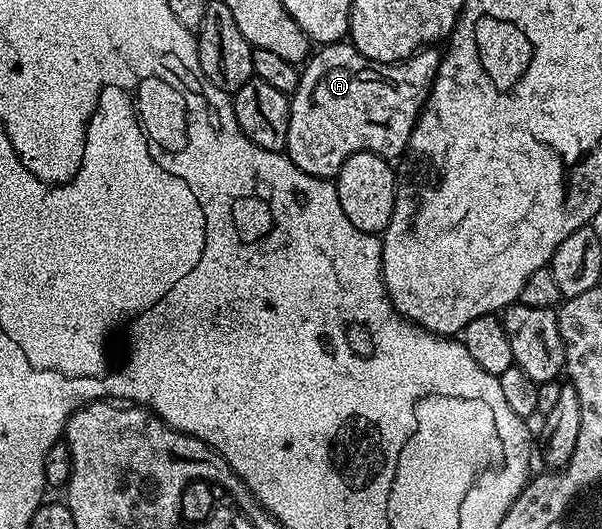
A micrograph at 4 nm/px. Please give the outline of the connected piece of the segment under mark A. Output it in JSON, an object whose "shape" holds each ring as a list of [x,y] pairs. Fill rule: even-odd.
{"shape":[[[352,42],[327,43],[318,53],[310,54],[301,71],[299,85],[293,90],[289,100],[289,124],[285,151],[289,160],[303,173],[318,175],[321,179],[333,179],[341,172],[341,166],[360,151],[370,151],[393,161],[404,156],[409,146],[409,138],[421,110],[429,99],[429,90],[437,76],[442,52],[437,49],[422,49],[410,59],[400,63],[380,63],[371,61],[359,53]]]}

